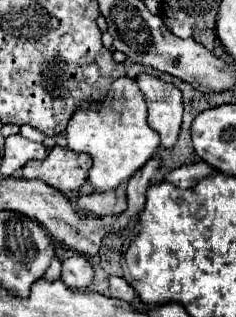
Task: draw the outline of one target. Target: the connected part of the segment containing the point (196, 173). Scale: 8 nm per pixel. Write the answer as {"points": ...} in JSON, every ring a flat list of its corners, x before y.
{"points":[[195,162,195,164,185,164,185,166,181,166,181,168,171,170,171,172,165,176,165,180,177,184,179,188,191,188,191,186,197,184,197,180,201,180,201,178,205,178,205,176,211,176,211,174,215,174,215,172,217,172,217,170,213,170,207,162]]}

